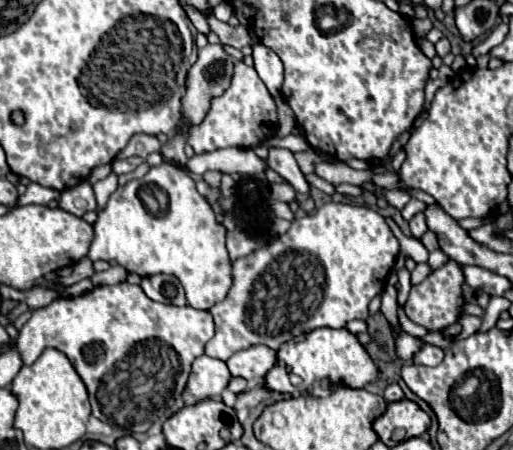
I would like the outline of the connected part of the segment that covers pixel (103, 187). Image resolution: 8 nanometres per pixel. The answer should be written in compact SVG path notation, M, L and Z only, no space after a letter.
M111 172L105 180L99 180L99 182L93 186L95 196L97 196L97 206L99 206L97 212L101 212L101 210L105 208L111 192L115 192L115 188L117 188L117 174L113 174L113 172Z

